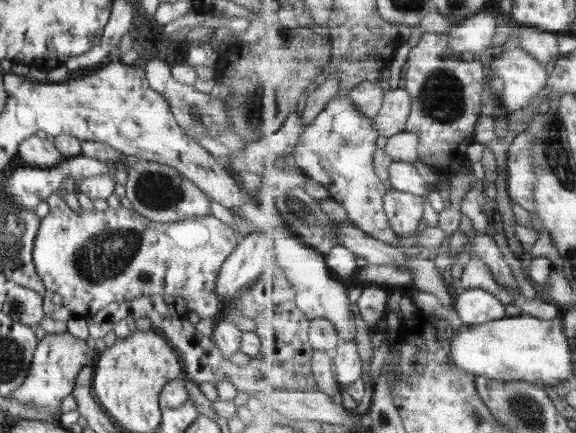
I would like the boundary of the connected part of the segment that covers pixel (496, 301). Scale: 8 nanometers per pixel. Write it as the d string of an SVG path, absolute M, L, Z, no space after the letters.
M480 286L468 290L459 289L457 308L469 324L481 325L511 316L506 304L496 294Z

